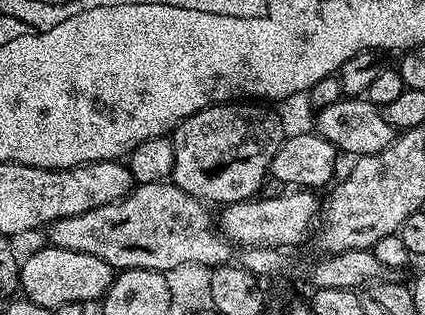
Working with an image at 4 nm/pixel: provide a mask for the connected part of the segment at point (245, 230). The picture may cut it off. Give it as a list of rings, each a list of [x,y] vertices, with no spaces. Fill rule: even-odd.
[[[286,190],[279,198],[267,198],[262,195],[260,198],[244,200],[238,204],[226,204],[220,209],[221,220],[219,216],[219,231],[226,240],[234,245],[252,246],[255,248],[280,248],[288,249],[288,244],[301,243],[305,235],[309,232],[309,227],[314,227],[315,221],[319,216],[319,200],[309,190]]]

